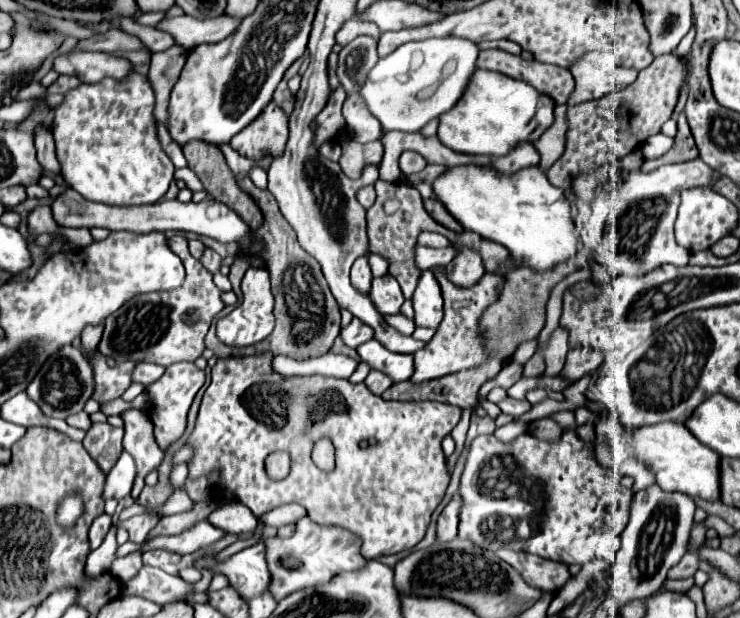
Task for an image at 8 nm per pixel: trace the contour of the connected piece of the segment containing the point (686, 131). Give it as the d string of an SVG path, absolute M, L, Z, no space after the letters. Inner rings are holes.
M682 112L678 116L678 134L676 134L676 144L672 146L670 152L666 152L664 156L656 158L656 160L646 160L642 164L642 170L644 172L652 172L664 164L676 164L676 162L686 162L686 160L694 160L698 156L698 150L696 150L696 142L692 138L692 132L690 132L690 126L686 122L686 114Z

